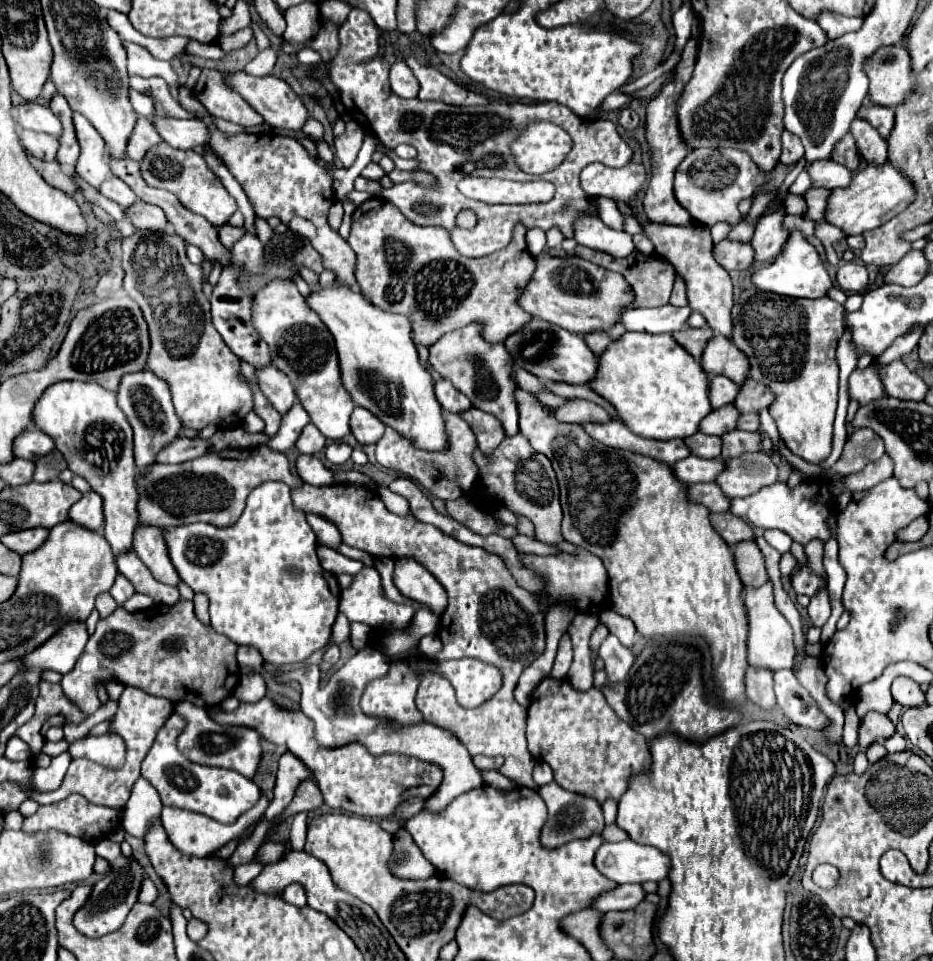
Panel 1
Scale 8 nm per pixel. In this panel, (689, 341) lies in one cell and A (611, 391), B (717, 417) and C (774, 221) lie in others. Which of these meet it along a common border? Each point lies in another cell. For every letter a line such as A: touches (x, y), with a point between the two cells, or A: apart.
A: touches (683, 347)
B: apart
C: apart

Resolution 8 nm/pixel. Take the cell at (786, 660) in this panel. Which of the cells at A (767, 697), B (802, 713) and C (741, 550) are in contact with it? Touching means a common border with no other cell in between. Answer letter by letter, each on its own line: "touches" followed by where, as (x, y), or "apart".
A: touches (760, 668)
B: touches (782, 669)
C: touches (757, 587)

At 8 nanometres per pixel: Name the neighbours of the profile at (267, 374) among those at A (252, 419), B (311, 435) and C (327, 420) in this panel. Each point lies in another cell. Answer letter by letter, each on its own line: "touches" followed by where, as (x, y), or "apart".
A: apart
B: apart
C: touches (288, 378)

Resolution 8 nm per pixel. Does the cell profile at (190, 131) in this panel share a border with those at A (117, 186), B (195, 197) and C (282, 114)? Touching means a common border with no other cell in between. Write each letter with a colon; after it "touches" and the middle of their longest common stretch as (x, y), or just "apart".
A: apart
B: touches (176, 148)
C: apart

